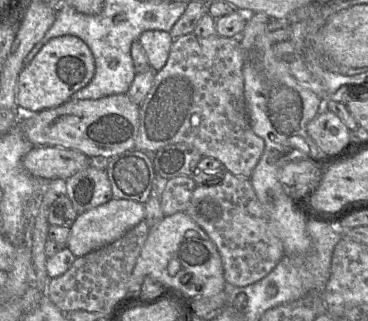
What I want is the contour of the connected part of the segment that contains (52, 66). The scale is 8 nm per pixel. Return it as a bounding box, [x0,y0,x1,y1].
[17,35,95,112]

